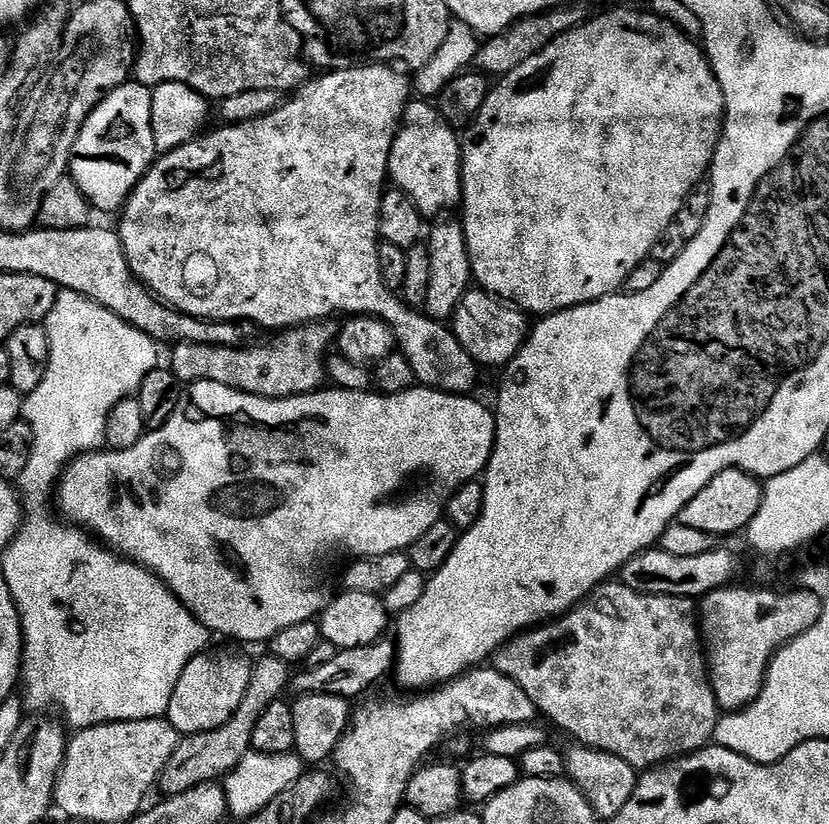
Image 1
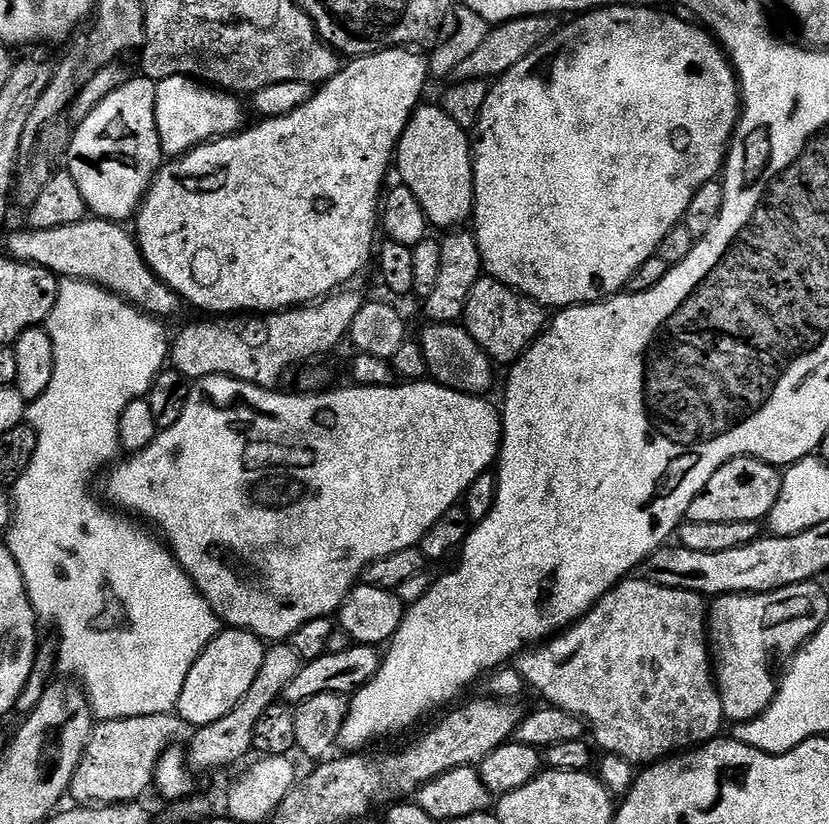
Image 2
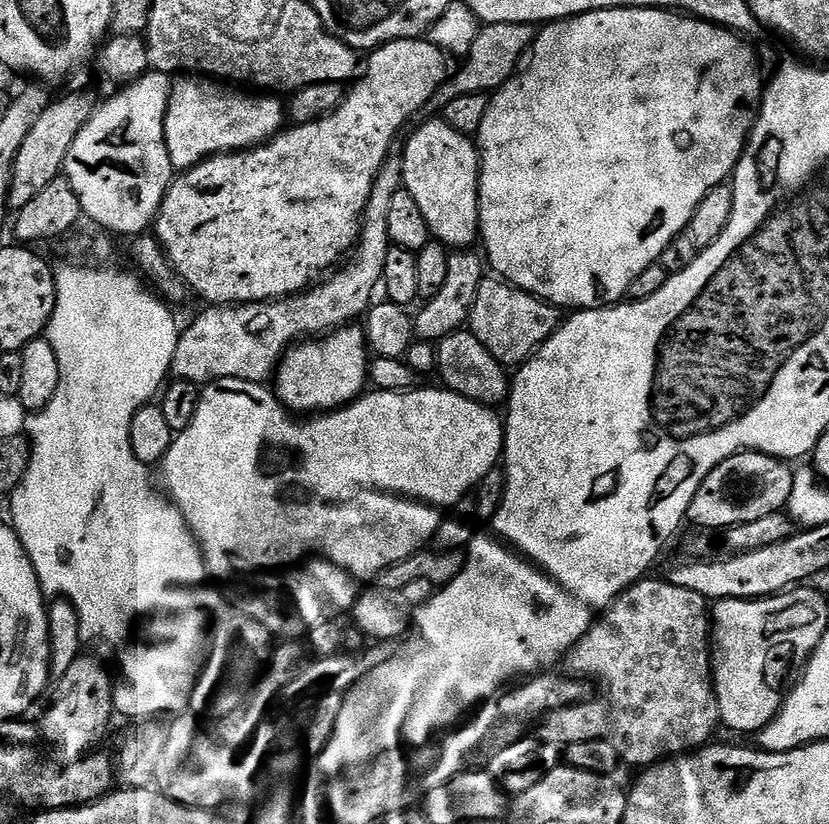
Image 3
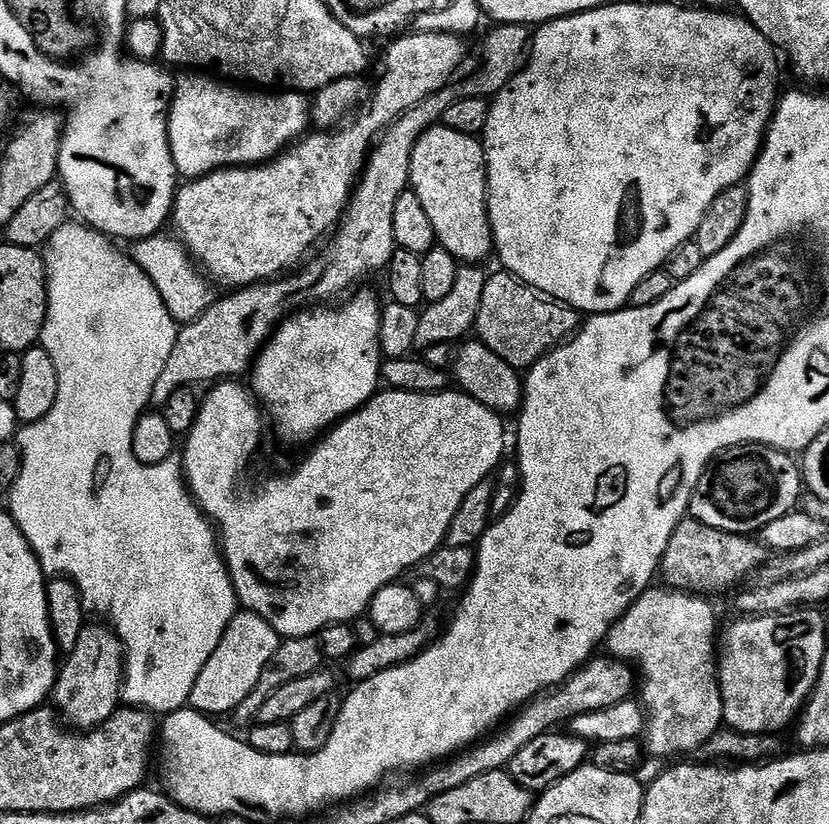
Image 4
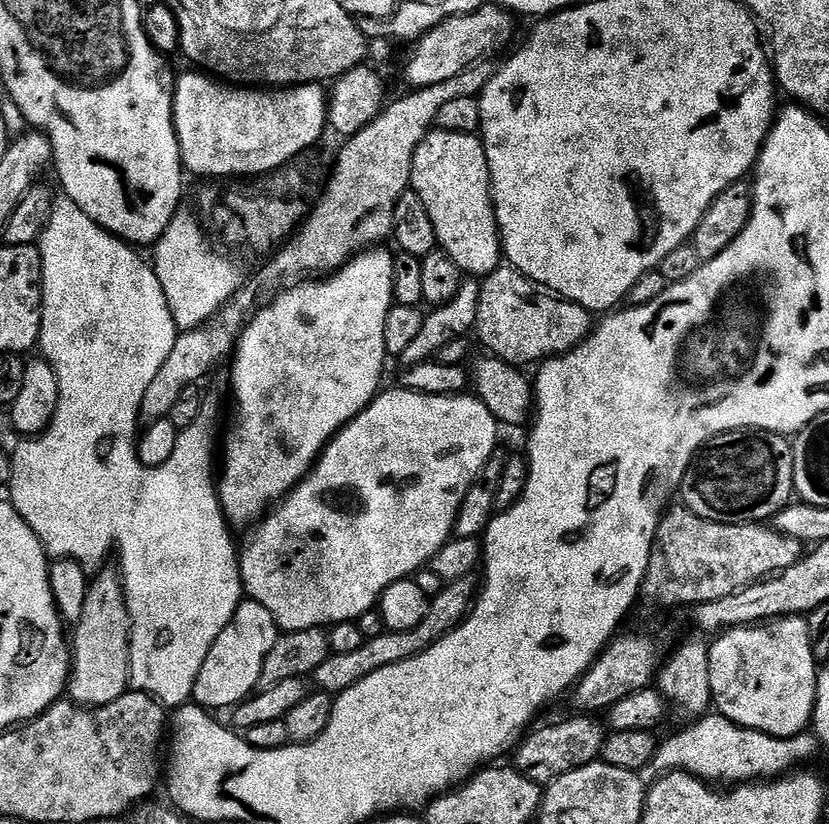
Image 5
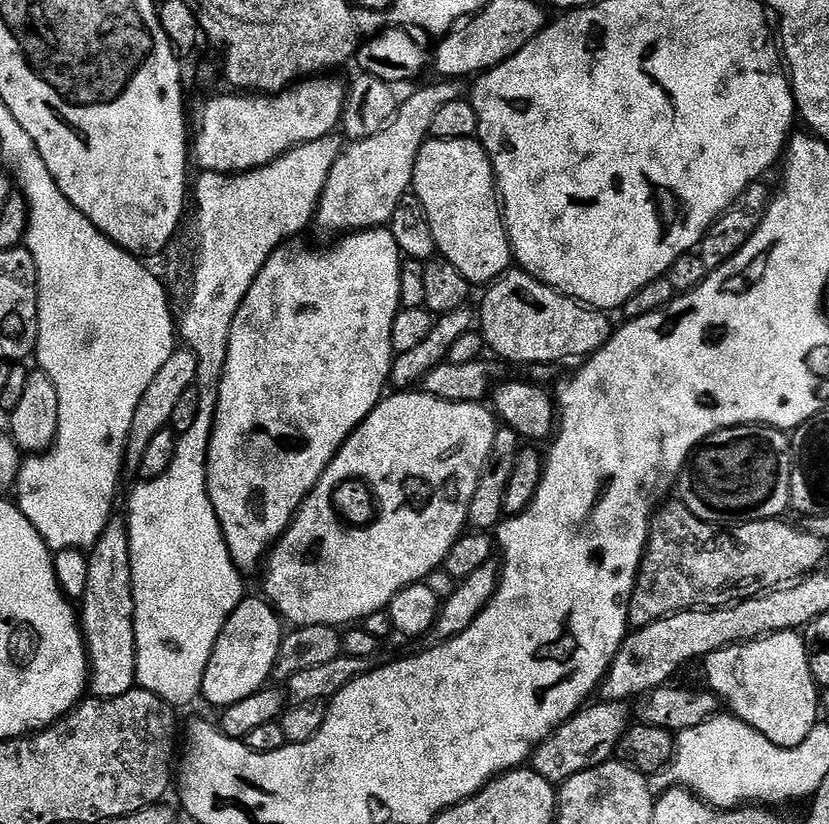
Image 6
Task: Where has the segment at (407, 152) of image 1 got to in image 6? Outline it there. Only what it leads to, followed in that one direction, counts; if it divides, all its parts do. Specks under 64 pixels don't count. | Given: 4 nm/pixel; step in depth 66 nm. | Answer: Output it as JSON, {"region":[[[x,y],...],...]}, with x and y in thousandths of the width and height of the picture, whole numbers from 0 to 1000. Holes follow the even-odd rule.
{"region":[[[513,169],[507,176],[504,197],[499,201],[499,216],[496,232],[509,245],[514,255],[514,265],[519,269],[519,279],[524,284],[526,305],[534,314],[542,316],[565,339],[571,347],[587,347],[595,340],[602,340],[609,330],[619,324],[620,312],[618,296],[613,291],[613,277],[608,273],[608,260],[598,214],[593,209],[593,198],[589,184],[578,169],[567,170],[528,170]]]}

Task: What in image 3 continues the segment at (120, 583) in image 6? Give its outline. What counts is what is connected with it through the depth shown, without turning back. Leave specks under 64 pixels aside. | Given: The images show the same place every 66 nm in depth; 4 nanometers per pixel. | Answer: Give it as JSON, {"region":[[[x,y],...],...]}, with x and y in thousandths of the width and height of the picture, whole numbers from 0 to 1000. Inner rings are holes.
{"region":[[[93,799],[80,818],[62,831],[63,846],[58,850],[58,860],[53,864],[53,875],[46,879],[47,887],[72,911],[74,924],[86,925],[97,921],[106,908],[125,888],[133,864],[133,840],[125,834],[130,825],[125,816],[111,801]]]}

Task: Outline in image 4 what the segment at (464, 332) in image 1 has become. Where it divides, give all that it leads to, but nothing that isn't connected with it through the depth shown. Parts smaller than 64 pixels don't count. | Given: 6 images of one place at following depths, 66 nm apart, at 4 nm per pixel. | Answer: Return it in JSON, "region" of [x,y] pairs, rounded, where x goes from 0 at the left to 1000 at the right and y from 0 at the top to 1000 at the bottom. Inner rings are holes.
{"region":[[[607,328],[600,331],[585,339],[572,403],[579,416],[615,445],[636,449],[672,417],[682,416],[698,399],[702,383],[686,369],[654,357],[654,352],[631,345],[621,335]]]}

